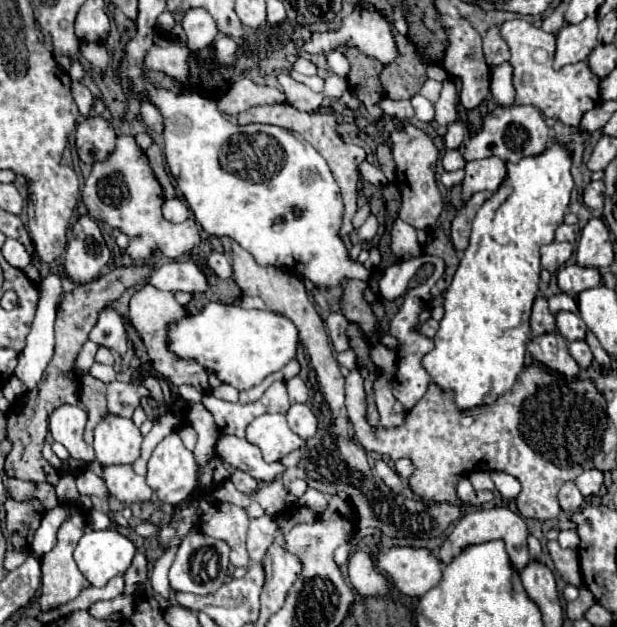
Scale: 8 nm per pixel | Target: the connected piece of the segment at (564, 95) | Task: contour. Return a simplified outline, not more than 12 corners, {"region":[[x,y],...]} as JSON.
{"region":[[501,24],[517,104],[579,126],[599,102],[587,62],[553,70],[555,36]]}

